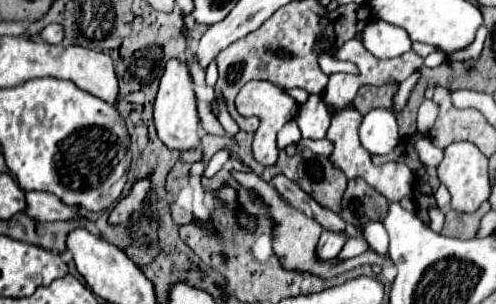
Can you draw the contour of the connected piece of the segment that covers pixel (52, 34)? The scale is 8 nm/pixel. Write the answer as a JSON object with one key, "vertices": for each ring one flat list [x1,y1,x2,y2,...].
{"vertices":[[57,23,47,25,47,27,41,31,41,39,47,41,47,43,61,43,61,39,63,39,63,29,61,29,61,25,57,25]]}

